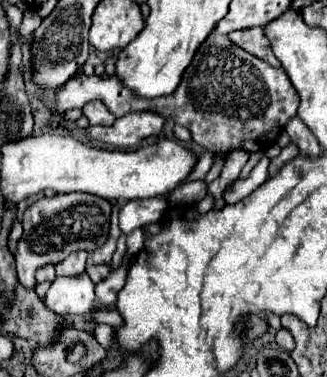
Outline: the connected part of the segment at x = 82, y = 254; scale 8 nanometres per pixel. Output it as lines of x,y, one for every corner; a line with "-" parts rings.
73,251
63,263
55,265
57,275
79,275
79,273
83,273
85,265
87,265
87,257
89,257
87,251

